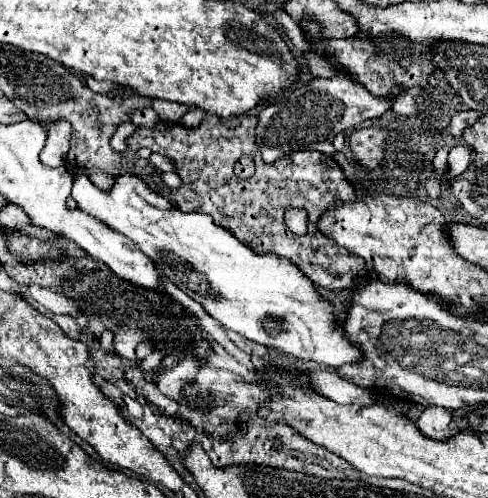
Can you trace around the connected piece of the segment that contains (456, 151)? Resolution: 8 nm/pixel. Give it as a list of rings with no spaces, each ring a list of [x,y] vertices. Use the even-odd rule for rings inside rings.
[[[456,145],[450,149],[448,153],[448,171],[446,171],[446,181],[456,179],[460,173],[464,173],[470,165],[472,153],[470,149],[466,149],[466,145]]]

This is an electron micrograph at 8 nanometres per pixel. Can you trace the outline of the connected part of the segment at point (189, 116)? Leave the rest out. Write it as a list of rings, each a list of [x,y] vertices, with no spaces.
[[[190,109],[182,119],[180,119],[180,123],[184,125],[184,127],[198,127],[198,123],[204,119],[204,115],[202,115],[202,111],[200,109]]]

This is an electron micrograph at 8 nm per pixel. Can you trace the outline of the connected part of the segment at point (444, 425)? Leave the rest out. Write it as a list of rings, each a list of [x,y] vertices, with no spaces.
[[[426,407],[422,417],[418,419],[416,427],[420,429],[422,435],[434,439],[434,441],[448,441],[454,433],[448,429],[452,417],[448,409],[442,407]]]

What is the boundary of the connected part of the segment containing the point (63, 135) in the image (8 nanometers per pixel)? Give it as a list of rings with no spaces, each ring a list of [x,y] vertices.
[[[54,121],[48,129],[48,141],[40,153],[40,161],[50,167],[60,167],[64,165],[64,159],[68,155],[70,147],[70,127],[66,121]]]

